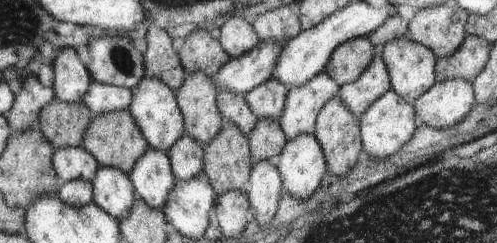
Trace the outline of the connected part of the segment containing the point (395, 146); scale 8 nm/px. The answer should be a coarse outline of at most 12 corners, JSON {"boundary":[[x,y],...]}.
{"boundary":[[386,91],[360,115],[363,151],[386,161],[419,124],[413,105]]}

